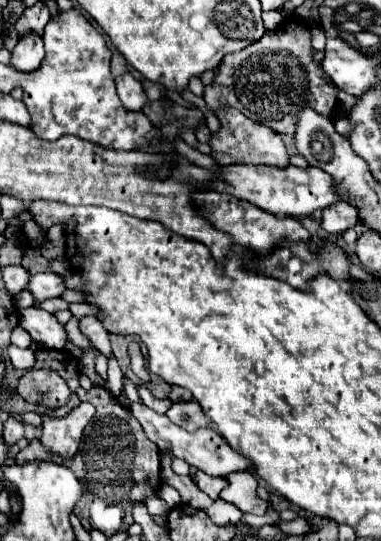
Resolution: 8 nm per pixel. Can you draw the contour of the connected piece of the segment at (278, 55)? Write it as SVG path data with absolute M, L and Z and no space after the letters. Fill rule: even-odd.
M287 19L279 29L267 31L249 47L223 57L215 81L205 87L205 103L211 113L221 107L239 109L249 119L271 127L275 133L295 137L299 111L311 107L319 115L333 117L337 87L325 79L323 67L313 59L311 33L299 19Z

